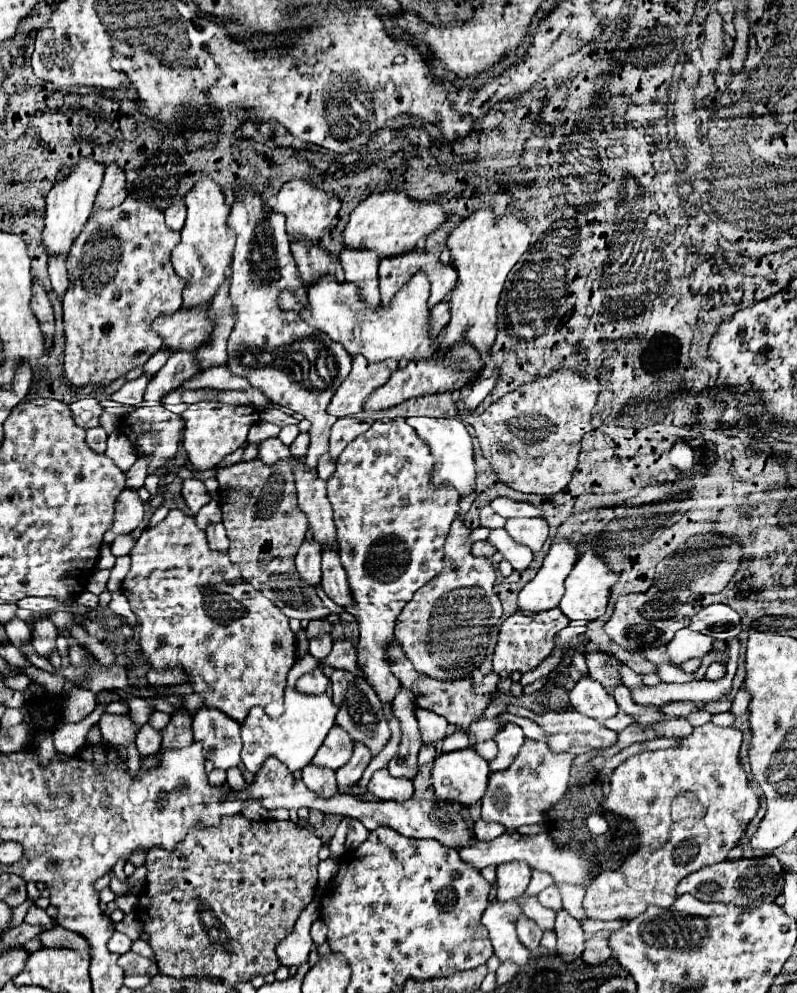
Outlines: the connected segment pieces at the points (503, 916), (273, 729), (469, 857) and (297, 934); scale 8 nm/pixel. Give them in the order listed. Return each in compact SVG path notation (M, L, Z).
M520 900L490 902L484 910L482 924L490 932L494 954L500 962L510 960L516 966L526 966L530 960L530 950L516 936L516 920L522 914Z
M286 688L284 696L284 714L278 720L270 720L262 708L252 708L244 722L240 724L240 736L244 742L242 748L242 762L246 770L256 774L264 760L274 756L278 758L290 772L302 770L310 764L316 750L322 746L328 730L334 726L338 708L334 706L332 698L328 694L322 696L306 696L298 694L294 688Z
M506 832L490 842L482 842L478 838L472 838L468 846L462 846L458 848L460 852L460 858L464 862L472 862L474 868L482 870L486 866L500 866L500 864L506 864L506 862L514 862L514 860L522 860L526 862L530 868L538 868L542 872L548 872L554 882L570 882L570 884L590 884L596 876L596 864L576 852L568 852L568 850L560 850L554 846L552 838L542 832L542 834L534 834L534 836L522 836L522 834L516 834L516 832Z
M314 900L300 914L300 918L294 926L294 932L290 936L286 936L276 946L276 954L278 954L278 958L284 966L302 966L302 964L308 962L308 954L314 946L314 942L310 938L310 926L316 918L318 918L318 902Z

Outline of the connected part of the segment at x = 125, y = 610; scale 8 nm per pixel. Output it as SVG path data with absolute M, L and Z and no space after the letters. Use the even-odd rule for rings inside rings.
M122 590L112 592L112 599L108 607L116 615L124 617L124 620L130 624L132 628L136 628L138 625L137 618L132 613L128 599L123 593Z

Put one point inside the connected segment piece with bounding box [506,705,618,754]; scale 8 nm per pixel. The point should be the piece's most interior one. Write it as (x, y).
(568, 731)

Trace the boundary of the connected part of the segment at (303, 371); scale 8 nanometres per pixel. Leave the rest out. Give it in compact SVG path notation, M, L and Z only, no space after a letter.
M250 190L236 192L236 202L228 216L228 228L236 234L236 248L234 248L234 262L232 262L232 276L230 276L230 300L234 306L236 324L228 338L226 368L236 376L248 378L252 388L262 390L268 400L288 408L292 414L302 414L312 424L308 432L310 446L308 446L308 454L304 456L304 462L308 470L316 470L320 456L328 452L328 434L330 434L332 424L336 422L336 418L330 418L326 414L326 406L330 398L334 396L334 390L342 384L342 380L350 372L352 356L340 344L326 338L326 334L308 326L300 312L280 308L282 292L288 290L294 296L306 296L306 286L298 278L298 270L290 252L290 240L286 236L282 216L272 218L262 212L264 212L264 206L256 194L252 194Z

